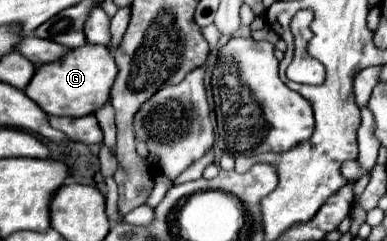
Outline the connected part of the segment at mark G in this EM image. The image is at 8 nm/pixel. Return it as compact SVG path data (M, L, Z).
M85 45L67 53L61 61L37 67L35 77L25 89L27 97L33 99L49 115L83 117L93 115L95 109L109 103L109 89L117 77L117 65L111 51L103 45Z

